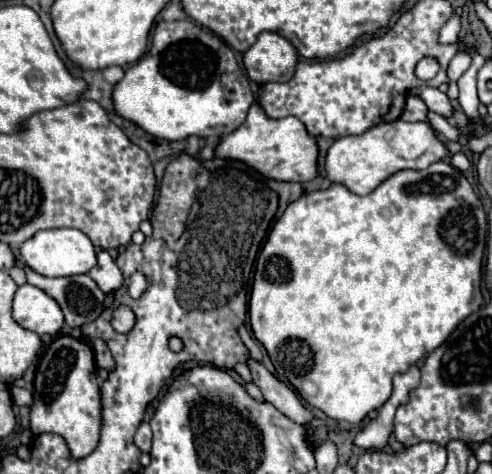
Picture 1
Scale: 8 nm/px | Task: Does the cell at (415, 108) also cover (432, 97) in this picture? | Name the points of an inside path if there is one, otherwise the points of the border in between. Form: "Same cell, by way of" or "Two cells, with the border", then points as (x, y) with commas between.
Two cells, with the border (407, 95), (419, 96), (422, 99), (422, 102), (426, 104), (429, 111)

